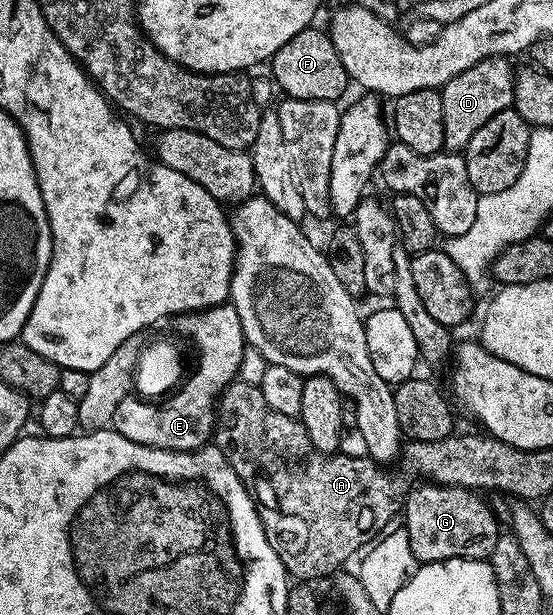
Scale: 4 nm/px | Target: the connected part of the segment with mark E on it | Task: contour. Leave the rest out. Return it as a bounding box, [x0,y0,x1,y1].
[110,306,246,452]

